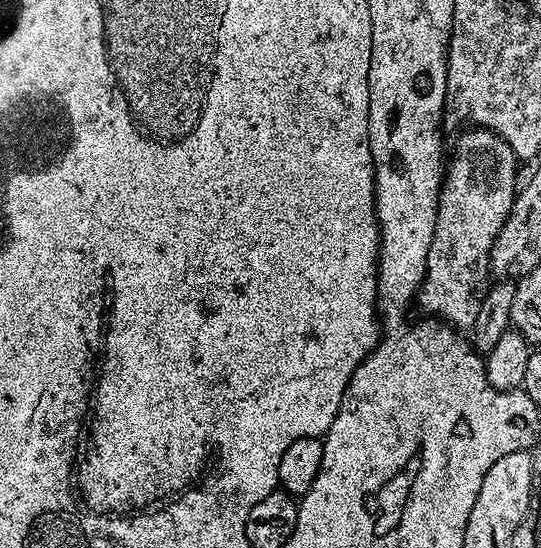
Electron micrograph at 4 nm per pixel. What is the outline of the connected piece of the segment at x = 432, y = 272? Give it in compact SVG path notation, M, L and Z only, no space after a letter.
M468 127L468 130L457 139L456 150L450 153L450 160L442 177L434 239L430 243L424 281L418 294L418 309L420 305L421 311L424 312L421 314L431 315L460 331L472 329L474 319L478 319L478 307L482 307L485 286L490 281L490 254L496 236L498 231L502 231L512 210L512 204L516 201L518 192L516 164L518 164L516 152L491 129Z

